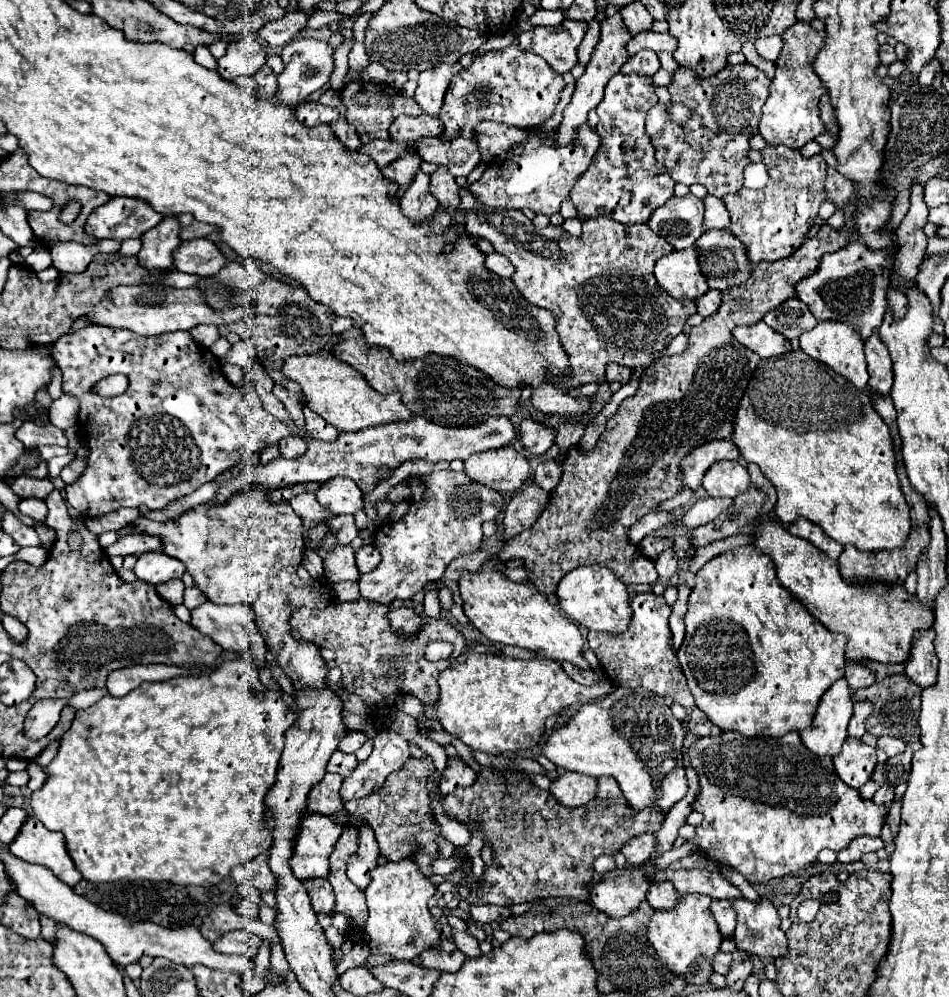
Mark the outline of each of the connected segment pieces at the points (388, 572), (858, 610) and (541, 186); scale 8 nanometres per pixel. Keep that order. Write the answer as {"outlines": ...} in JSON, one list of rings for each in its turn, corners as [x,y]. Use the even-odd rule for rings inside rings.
{"outlines":[[[[443,469],[431,475],[409,477],[407,487],[411,489],[407,515],[391,523],[391,527],[379,529],[373,545],[383,559],[375,571],[359,579],[361,597],[381,605],[389,605],[395,599],[409,601],[427,581],[443,577],[453,559],[479,551],[483,541],[481,525],[497,519],[503,509],[501,493],[473,483],[465,471]]],[[[761,521],[755,525],[753,533],[749,535],[751,547],[759,547],[765,555],[769,555],[775,561],[779,583],[817,619],[821,621],[831,633],[843,633],[848,639],[845,656],[853,661],[861,659],[873,659],[879,663],[905,663],[909,659],[911,639],[917,629],[927,629],[933,623],[933,611],[927,605],[921,605],[915,595],[909,595],[905,587],[885,587],[879,583],[873,583],[871,587],[853,587],[851,583],[845,583],[845,579],[839,573],[839,563],[835,559],[829,559],[823,551],[817,551],[807,539],[799,539],[791,535],[779,521]]],[[[529,127],[529,139],[505,155],[499,155],[489,163],[483,177],[469,185],[469,191],[477,199],[477,203],[485,207],[507,207],[507,209],[523,209],[529,207],[535,213],[553,215],[559,211],[559,205],[569,197],[575,181],[589,167],[597,147],[599,135],[593,127],[581,127],[581,135],[577,135],[577,143],[573,147],[557,147],[553,139],[543,141],[537,137],[539,127]]]]}

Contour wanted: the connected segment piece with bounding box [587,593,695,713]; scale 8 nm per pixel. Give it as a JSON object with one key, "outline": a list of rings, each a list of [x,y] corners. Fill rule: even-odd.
{"outline":[[[637,593],[631,601],[633,617],[629,629],[621,635],[613,633],[595,633],[589,631],[587,643],[589,649],[597,655],[599,663],[603,665],[609,679],[619,687],[643,687],[661,697],[671,697],[679,703],[687,713],[695,707],[693,695],[687,687],[685,675],[679,667],[679,659],[673,651],[671,643],[671,629],[669,629],[669,615],[671,607],[665,603],[661,595],[655,593]]]}

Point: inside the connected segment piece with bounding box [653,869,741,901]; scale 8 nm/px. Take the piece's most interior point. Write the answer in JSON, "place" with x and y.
{"place":[686,881]}

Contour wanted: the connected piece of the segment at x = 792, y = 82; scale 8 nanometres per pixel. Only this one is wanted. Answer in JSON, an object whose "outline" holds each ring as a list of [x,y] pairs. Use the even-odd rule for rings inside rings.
{"outline":[[[797,21],[783,35],[783,49],[777,59],[777,73],[771,81],[769,99],[763,105],[763,117],[759,121],[759,135],[769,145],[787,145],[791,149],[801,149],[807,141],[813,141],[825,131],[821,121],[819,101],[827,93],[819,75],[813,69],[817,53],[825,45],[825,31],[815,31],[807,21]]]}

